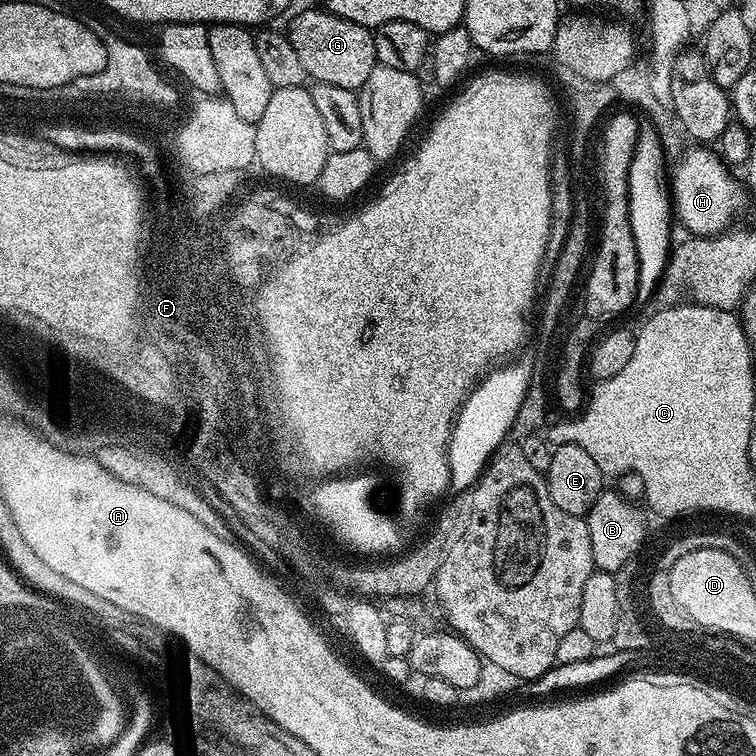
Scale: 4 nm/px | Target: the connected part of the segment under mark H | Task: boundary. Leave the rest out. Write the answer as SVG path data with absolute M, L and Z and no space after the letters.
M692 146L692 149L680 160L680 165L670 172L670 195L672 198L672 207L674 209L675 219L685 228L685 233L693 237L716 237L724 232L733 222L736 211L744 204L744 192L746 188L743 183L740 184L732 177L733 169L721 159L711 147Z

